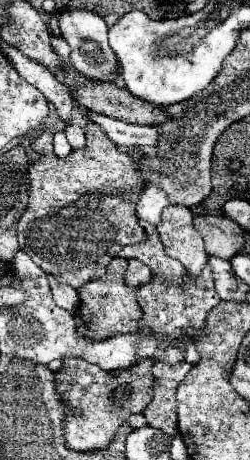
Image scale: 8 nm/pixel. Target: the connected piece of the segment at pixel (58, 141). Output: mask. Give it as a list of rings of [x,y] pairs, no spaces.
[[[63,131],[55,133],[55,143],[53,143],[53,147],[55,147],[55,155],[57,155],[57,157],[67,157],[67,155],[71,153],[71,145],[69,145],[69,141],[65,139],[65,133],[63,133]]]

